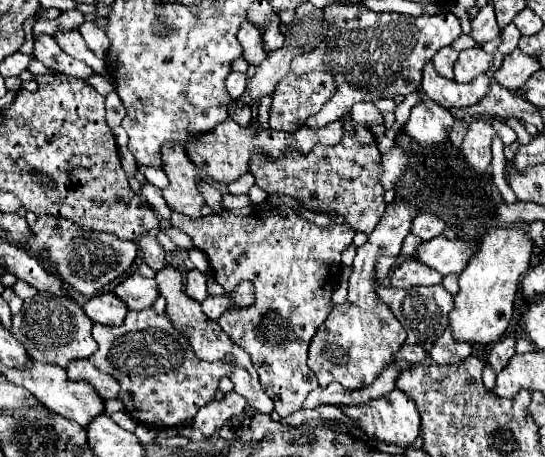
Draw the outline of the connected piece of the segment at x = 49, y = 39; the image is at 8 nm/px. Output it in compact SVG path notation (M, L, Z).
M39 36L35 42L35 52L33 56L37 60L41 60L47 68L59 72L59 74L67 74L79 80L87 80L89 76L93 76L93 70L85 64L85 62L77 62L75 58L69 58L53 40L53 36Z

